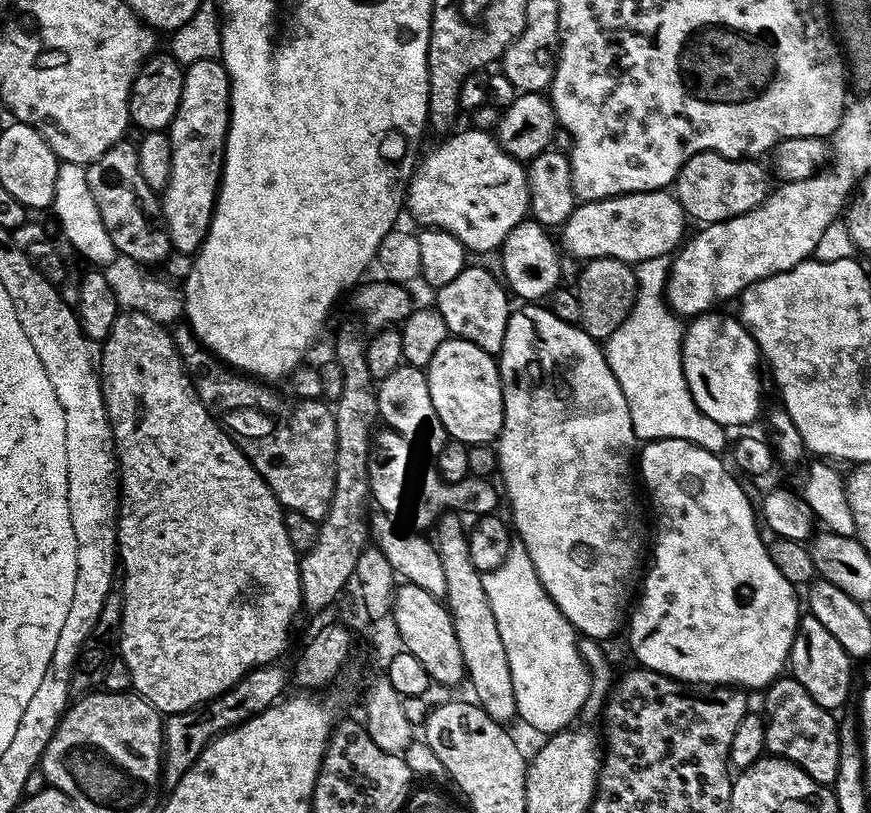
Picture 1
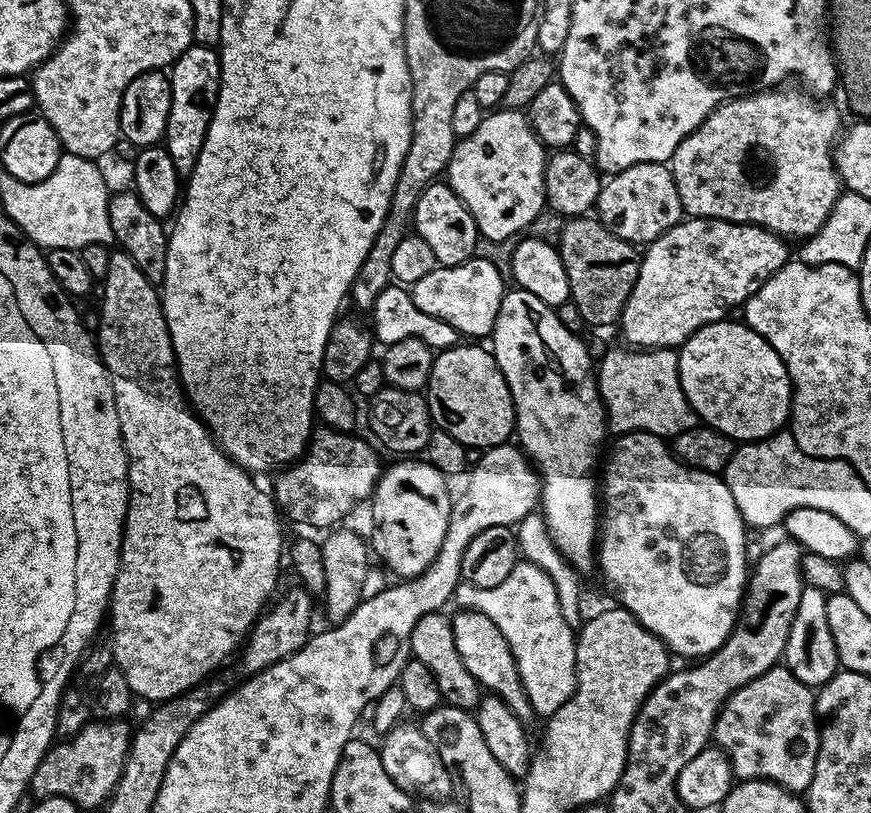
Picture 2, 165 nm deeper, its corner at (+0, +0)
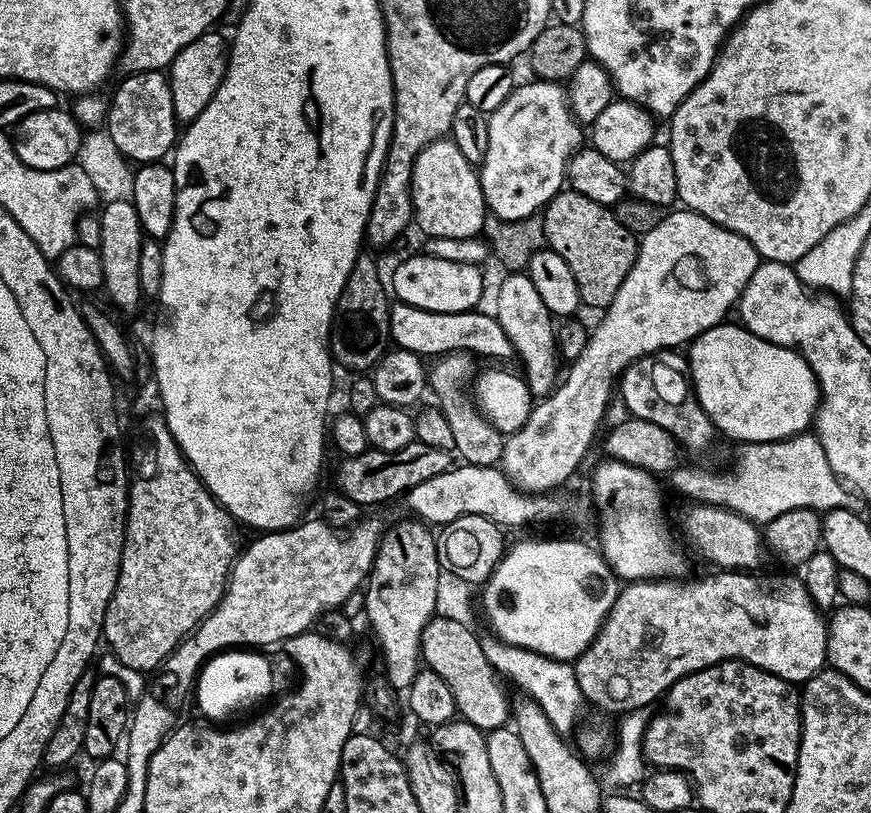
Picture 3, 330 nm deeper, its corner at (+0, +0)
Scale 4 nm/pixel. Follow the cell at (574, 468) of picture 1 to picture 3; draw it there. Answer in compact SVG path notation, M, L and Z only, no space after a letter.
M523 271L505 275L500 289L496 292L496 321L506 330L506 338L510 338L512 351L524 363L523 375L528 381L528 389L533 397L543 398L556 387L556 360L558 349L554 331L554 317L542 306L542 298L538 298L538 290L534 290L534 282Z

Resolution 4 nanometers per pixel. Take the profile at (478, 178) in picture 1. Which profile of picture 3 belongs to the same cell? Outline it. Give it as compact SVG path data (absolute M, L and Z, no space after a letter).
M530 79L529 84L517 83L512 93L488 116L488 141L486 154L478 165L478 175L484 203L491 215L506 221L524 219L539 213L557 192L565 187L568 159L581 147L582 126L568 109L568 94L563 83Z

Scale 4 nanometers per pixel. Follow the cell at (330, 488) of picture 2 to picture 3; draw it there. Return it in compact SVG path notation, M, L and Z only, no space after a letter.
M414 439L402 450L387 452L372 448L357 456L346 456L339 461L335 487L356 504L384 504L395 496L403 497L408 489L434 478L453 467L452 452L438 450L438 446L426 446L426 442Z

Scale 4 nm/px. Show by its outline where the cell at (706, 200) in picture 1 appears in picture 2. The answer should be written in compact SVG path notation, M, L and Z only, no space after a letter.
M784 86L779 90L753 92L746 96L737 96L734 100L727 100L725 104L718 105L689 136L682 138L678 150L674 150L670 167L674 178L674 186L678 186L678 198L689 217L701 220L725 220L735 224L757 224L760 228L769 228L771 232L785 238L813 236L822 226L822 222L826 222L834 202L839 198L842 191L840 176L836 172L836 161L834 159L834 145L842 132L840 112L834 105L828 104L832 102L821 102L799 87L796 87L797 89L788 87Z

